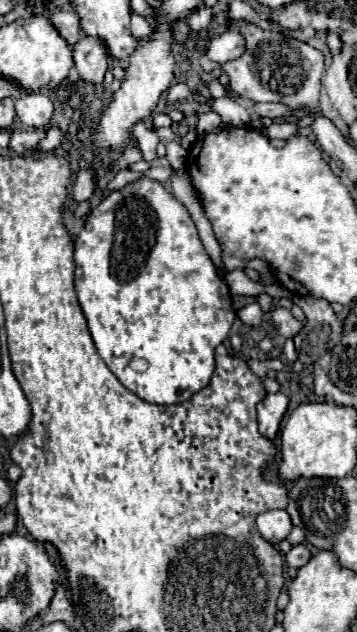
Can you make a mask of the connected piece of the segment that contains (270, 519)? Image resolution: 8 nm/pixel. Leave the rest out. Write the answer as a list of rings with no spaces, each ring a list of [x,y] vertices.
[[[268,510],[268,512],[260,514],[256,518],[256,526],[258,526],[262,538],[268,540],[270,544],[278,544],[292,530],[292,522],[290,522],[290,516],[286,514],[286,510]]]

